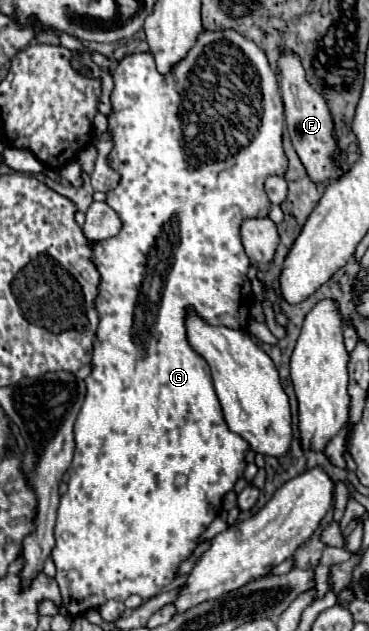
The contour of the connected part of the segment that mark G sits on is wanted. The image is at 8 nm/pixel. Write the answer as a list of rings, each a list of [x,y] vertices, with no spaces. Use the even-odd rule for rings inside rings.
[[[203,29],[195,45],[185,55],[185,59],[181,59],[169,73],[157,71],[151,51],[125,55],[113,71],[113,83],[115,83],[111,91],[113,113],[109,115],[109,133],[111,133],[113,149],[107,155],[107,163],[121,175],[121,179],[115,189],[107,191],[107,205],[119,215],[123,227],[115,237],[93,243],[93,265],[101,275],[99,295],[95,297],[95,303],[93,303],[99,315],[99,325],[93,341],[91,373],[85,379],[85,385],[87,385],[85,403],[75,421],[75,455],[69,467],[69,483],[67,483],[69,489],[61,497],[61,503],[57,509],[55,549],[51,553],[57,567],[55,579],[63,595],[63,607],[67,609],[69,615],[85,613],[87,609],[97,609],[103,605],[103,601],[109,601],[109,599],[125,601],[129,595],[141,595],[149,599],[157,595],[163,587],[167,587],[175,579],[175,573],[181,561],[185,561],[193,553],[199,535],[219,515],[223,495],[233,489],[235,481],[245,471],[245,455],[249,445],[247,441],[243,441],[243,437],[227,429],[219,399],[213,389],[211,371],[207,367],[207,361],[187,341],[185,321],[189,311],[193,311],[209,325],[223,325],[223,327],[241,329],[241,331],[247,329],[249,307],[253,299],[251,281],[247,277],[247,269],[251,261],[243,249],[239,229],[241,229],[241,223],[247,219],[269,217],[271,201],[265,191],[265,179],[271,175],[285,175],[287,171],[287,157],[281,145],[283,121],[285,121],[283,99],[279,93],[277,75],[273,73],[265,51],[257,47],[251,39],[239,35],[235,29],[221,29],[221,31]]]

